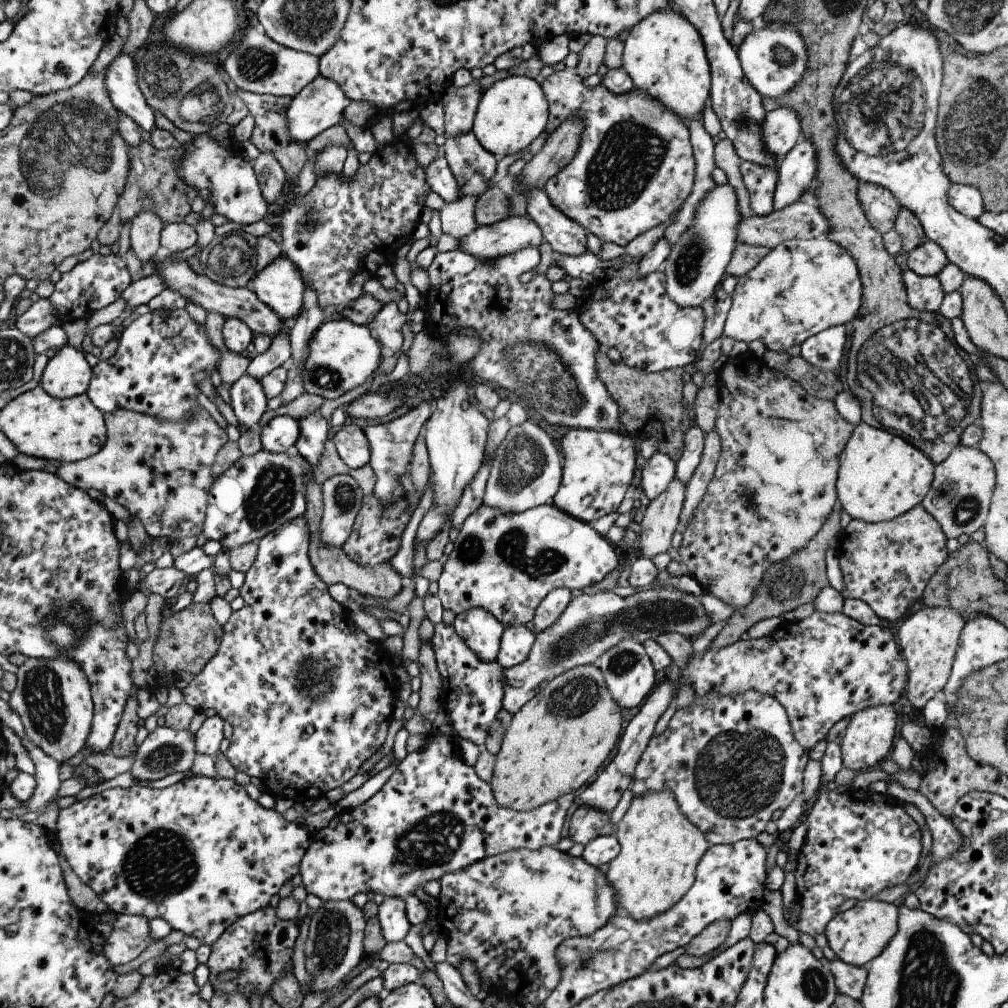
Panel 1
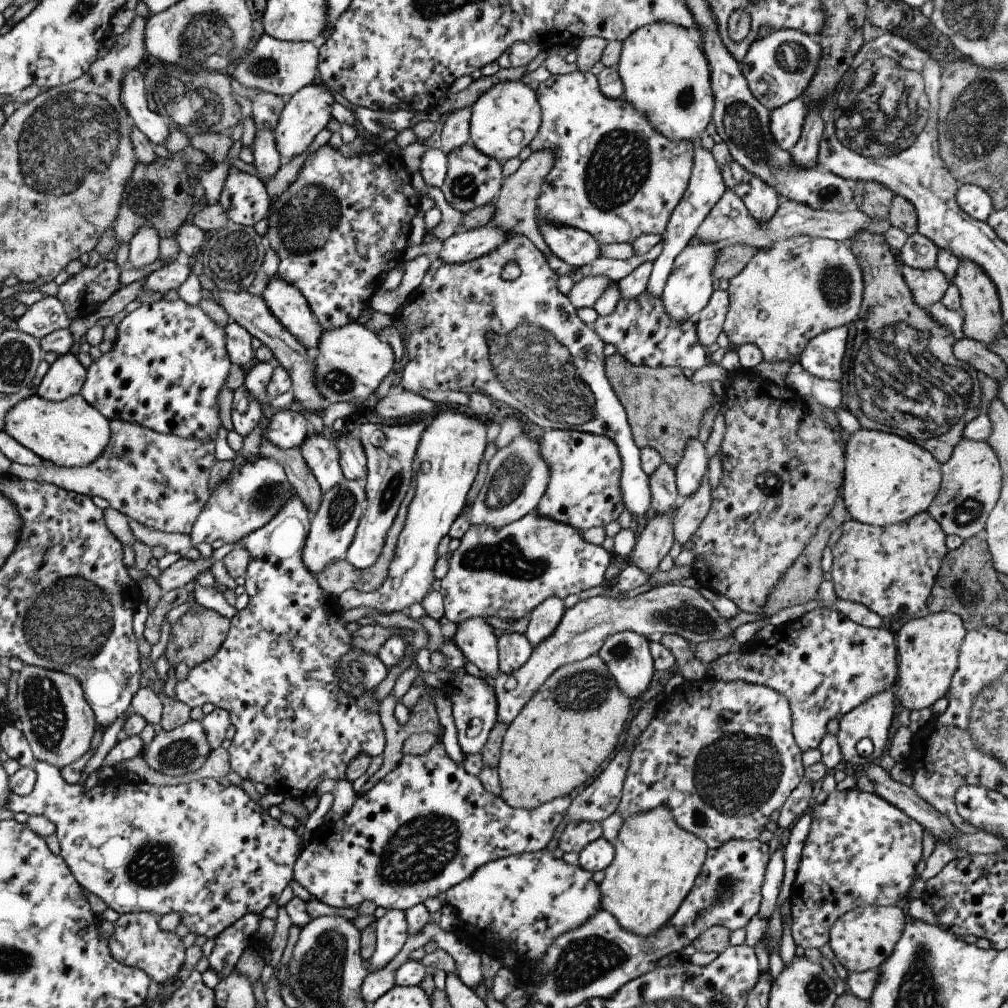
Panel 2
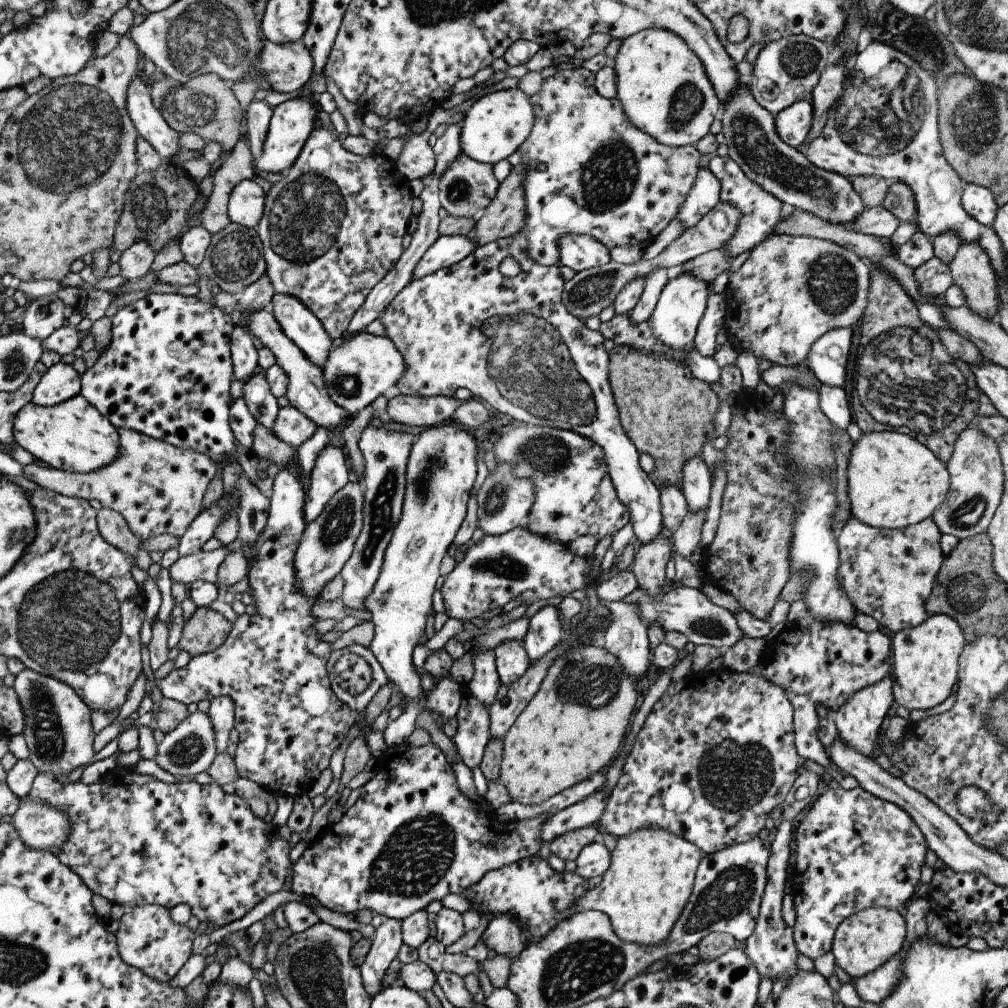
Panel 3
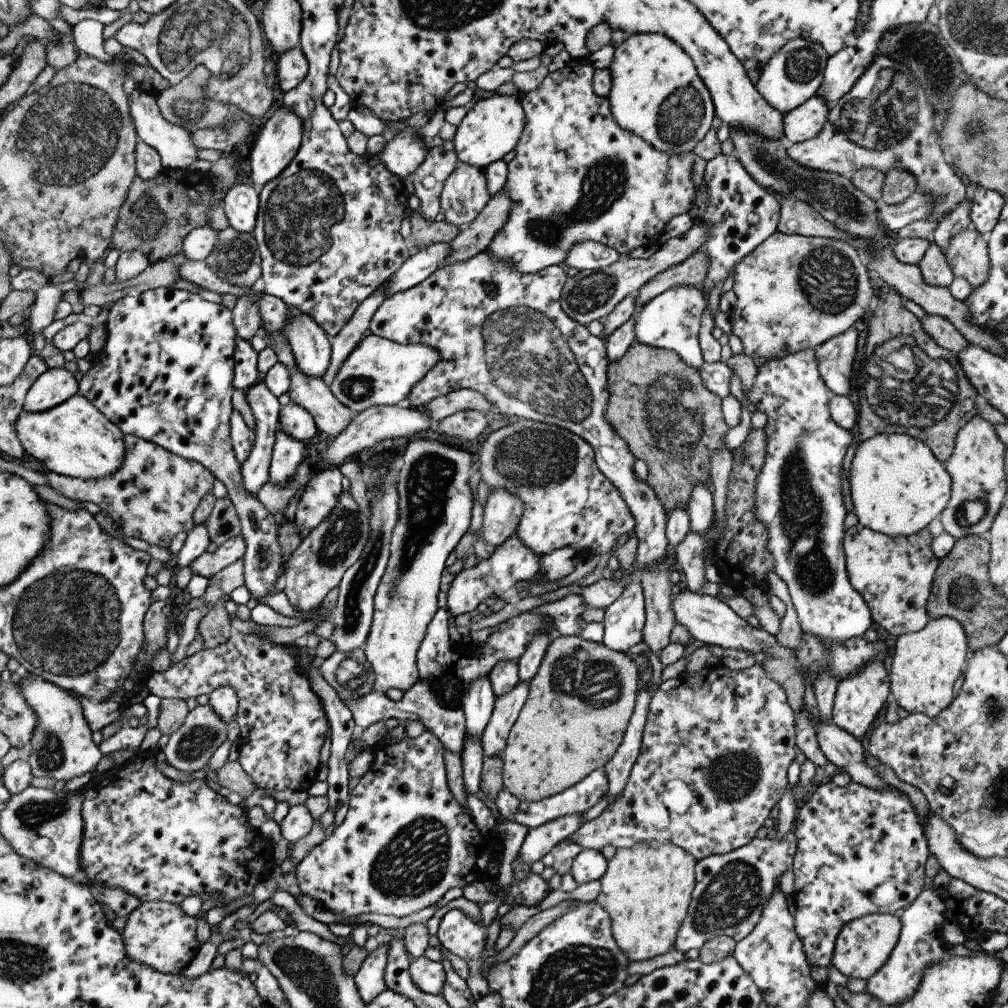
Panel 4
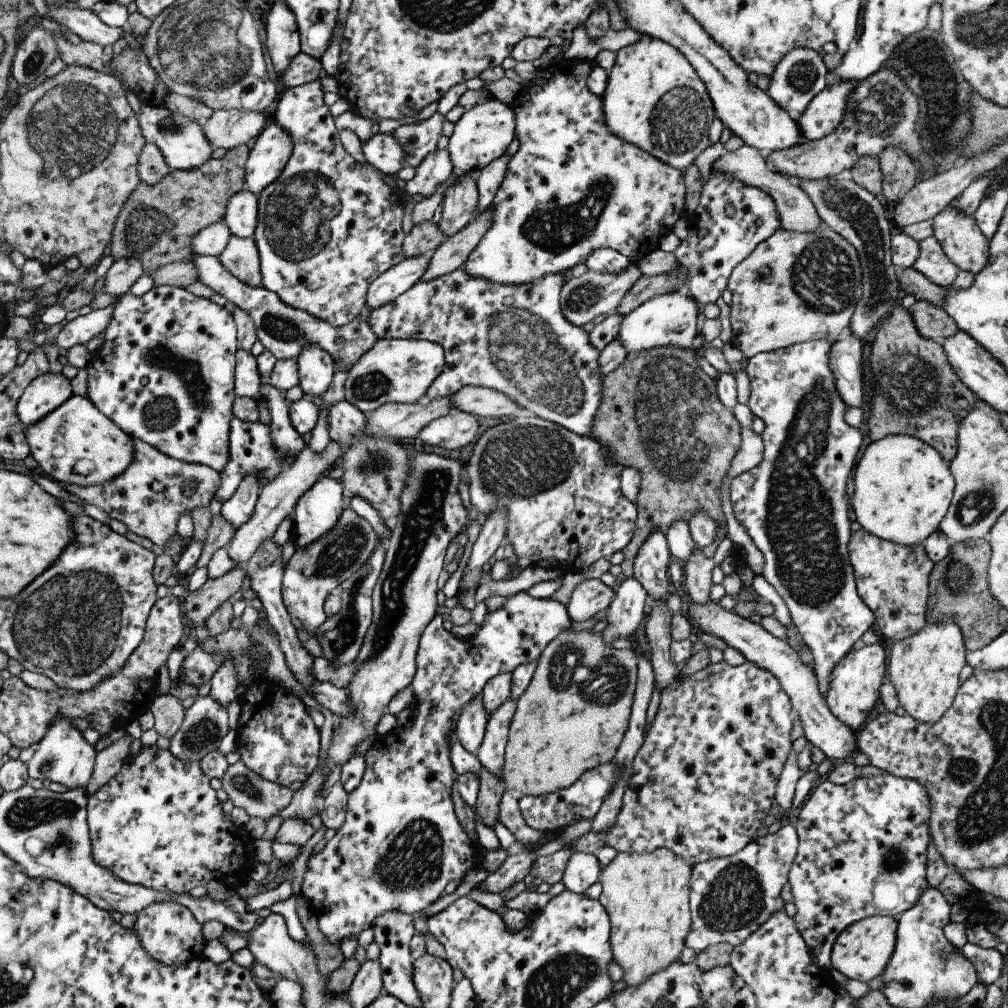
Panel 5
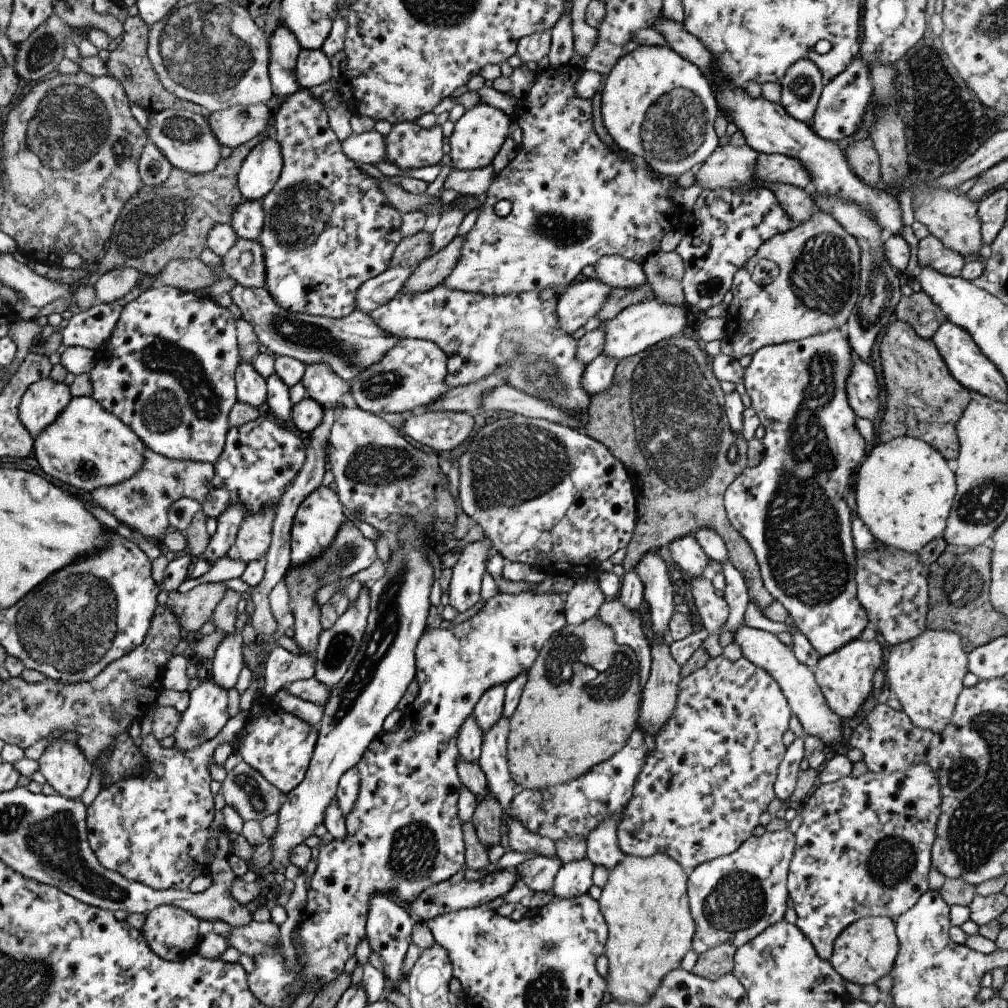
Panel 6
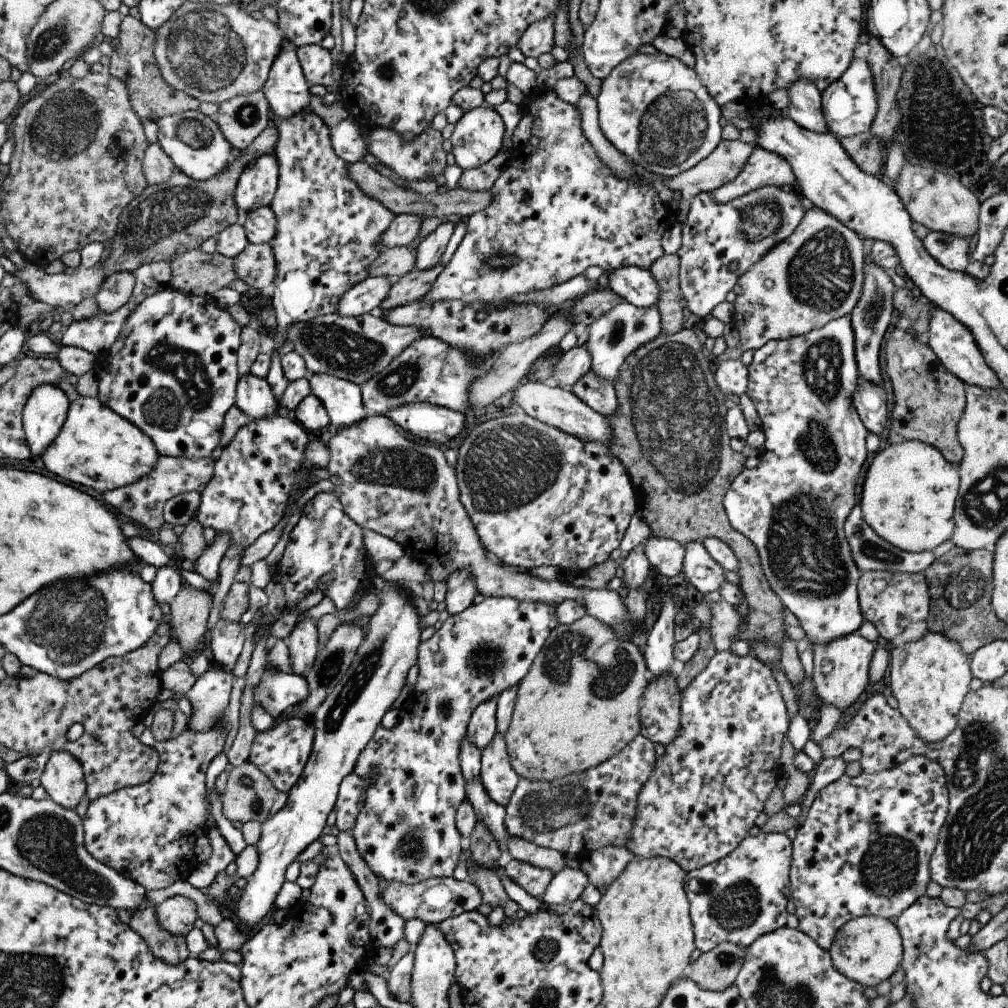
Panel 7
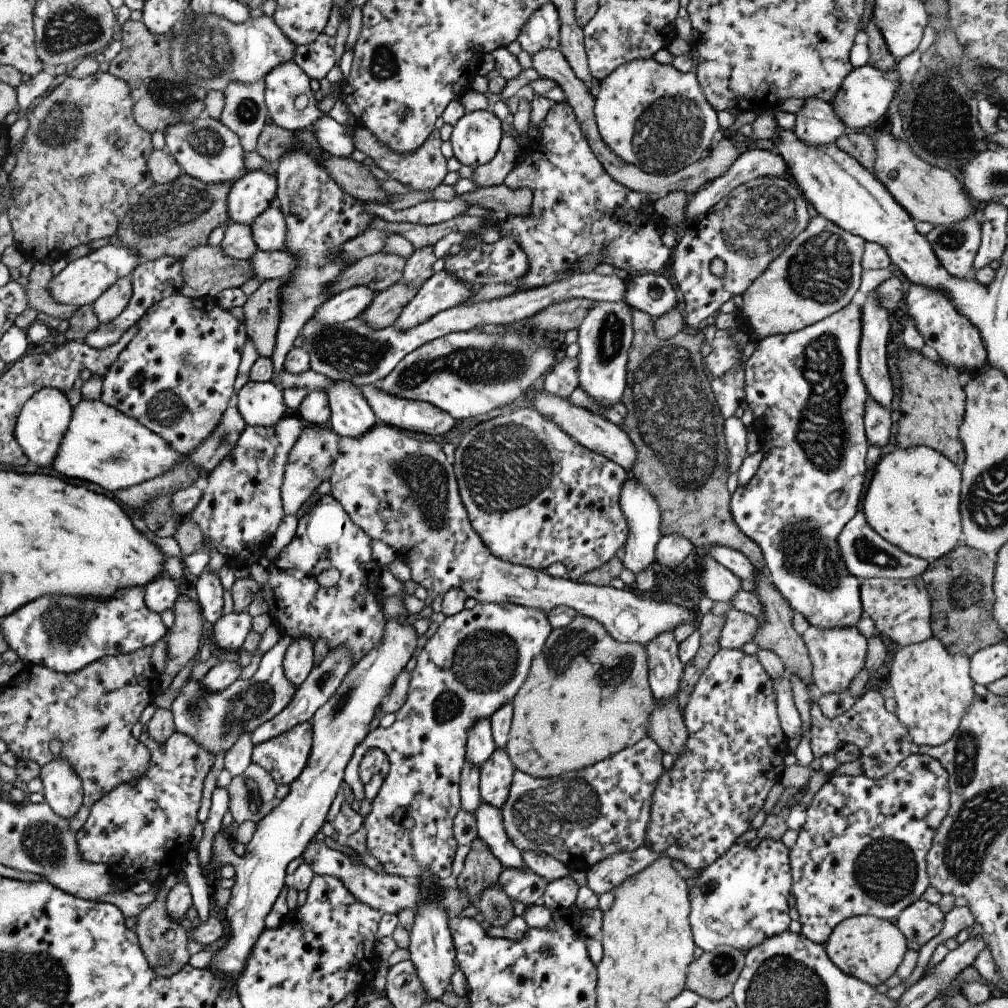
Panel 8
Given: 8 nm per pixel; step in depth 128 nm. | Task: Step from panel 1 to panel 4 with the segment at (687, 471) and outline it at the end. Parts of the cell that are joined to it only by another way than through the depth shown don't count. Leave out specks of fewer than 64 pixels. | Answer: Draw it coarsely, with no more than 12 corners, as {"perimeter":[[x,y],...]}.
{"perimeter":[[696,484],[685,508],[692,532],[704,536],[715,518],[712,488]]}

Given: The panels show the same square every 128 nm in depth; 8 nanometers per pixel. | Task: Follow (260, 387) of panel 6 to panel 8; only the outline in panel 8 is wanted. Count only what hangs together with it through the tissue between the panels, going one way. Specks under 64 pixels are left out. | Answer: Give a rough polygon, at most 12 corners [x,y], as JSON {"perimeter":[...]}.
{"perimeter":[[249,380],[236,393],[247,425],[274,426],[288,410],[283,388]]}

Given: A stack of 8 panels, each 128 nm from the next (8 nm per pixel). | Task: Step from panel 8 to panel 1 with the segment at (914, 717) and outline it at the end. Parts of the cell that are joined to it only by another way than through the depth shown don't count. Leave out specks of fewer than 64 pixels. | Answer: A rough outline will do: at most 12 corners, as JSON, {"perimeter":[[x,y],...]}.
{"perimeter":[[951,607],[901,622],[906,696],[924,709],[946,687],[965,625]]}

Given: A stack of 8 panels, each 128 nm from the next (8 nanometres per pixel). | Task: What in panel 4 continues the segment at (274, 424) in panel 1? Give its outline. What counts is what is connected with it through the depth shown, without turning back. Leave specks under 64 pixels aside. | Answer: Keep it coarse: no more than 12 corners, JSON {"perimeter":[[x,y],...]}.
{"perimeter":[[296,403],[281,406],[279,429],[298,442],[318,434],[312,414]]}

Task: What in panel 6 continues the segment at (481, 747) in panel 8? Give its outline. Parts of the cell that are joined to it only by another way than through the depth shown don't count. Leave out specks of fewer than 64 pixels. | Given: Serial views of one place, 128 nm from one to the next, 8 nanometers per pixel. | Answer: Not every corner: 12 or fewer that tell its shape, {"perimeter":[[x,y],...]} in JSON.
{"perimeter":[[506,685],[486,690],[471,712],[484,734],[503,716]]}

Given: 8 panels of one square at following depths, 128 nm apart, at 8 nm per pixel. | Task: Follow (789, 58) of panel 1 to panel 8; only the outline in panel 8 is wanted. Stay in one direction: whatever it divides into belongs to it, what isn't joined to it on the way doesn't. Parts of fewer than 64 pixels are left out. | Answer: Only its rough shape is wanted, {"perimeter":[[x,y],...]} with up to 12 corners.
{"perimeter":[[806,98],[794,134],[808,146],[836,142],[848,132],[832,103]]}

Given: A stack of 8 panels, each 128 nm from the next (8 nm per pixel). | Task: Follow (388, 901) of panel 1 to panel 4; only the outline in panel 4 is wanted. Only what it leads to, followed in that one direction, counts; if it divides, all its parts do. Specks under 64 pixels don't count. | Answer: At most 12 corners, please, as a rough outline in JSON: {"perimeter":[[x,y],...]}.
{"perimeter":[[388,944],[364,959],[355,974],[366,1004],[386,989]]}

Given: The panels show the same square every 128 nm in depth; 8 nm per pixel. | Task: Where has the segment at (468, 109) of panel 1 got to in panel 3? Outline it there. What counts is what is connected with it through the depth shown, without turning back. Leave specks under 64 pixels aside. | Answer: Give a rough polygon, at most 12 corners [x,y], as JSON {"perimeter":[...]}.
{"perimeter":[[462,123],[448,124],[419,196],[408,250],[368,294],[342,338],[364,332],[412,280],[440,238],[438,180],[462,153]]}

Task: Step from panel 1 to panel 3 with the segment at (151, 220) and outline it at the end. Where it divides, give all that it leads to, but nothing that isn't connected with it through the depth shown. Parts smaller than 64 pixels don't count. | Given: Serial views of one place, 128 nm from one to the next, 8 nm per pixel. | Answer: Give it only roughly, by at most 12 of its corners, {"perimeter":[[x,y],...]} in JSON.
{"perimeter":[[146,240],[135,241],[120,256],[120,274],[142,278],[156,253]]}

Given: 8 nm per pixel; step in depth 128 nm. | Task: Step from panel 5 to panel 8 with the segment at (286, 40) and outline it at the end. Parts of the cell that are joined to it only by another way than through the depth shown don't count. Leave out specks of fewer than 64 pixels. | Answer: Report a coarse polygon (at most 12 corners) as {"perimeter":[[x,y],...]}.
{"perimeter":[[294,60],[278,64],[265,82],[273,123],[289,131],[324,116],[347,124],[339,99],[322,112],[311,78]]}

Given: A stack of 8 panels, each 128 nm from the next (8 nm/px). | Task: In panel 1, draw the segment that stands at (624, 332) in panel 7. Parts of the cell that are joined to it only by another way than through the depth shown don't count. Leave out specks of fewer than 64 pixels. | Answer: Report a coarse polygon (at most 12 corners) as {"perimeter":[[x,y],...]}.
{"perimeter":[[716,185],[662,265],[679,308],[702,307],[726,278],[742,216]]}

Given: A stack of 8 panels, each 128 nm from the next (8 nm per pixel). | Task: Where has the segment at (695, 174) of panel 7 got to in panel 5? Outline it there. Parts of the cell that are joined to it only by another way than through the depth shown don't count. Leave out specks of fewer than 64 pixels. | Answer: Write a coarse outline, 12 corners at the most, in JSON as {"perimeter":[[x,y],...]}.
{"perimeter":[[742,145],[711,166],[775,202],[782,229],[823,225],[808,194]]}

